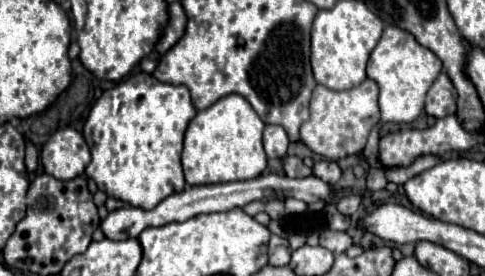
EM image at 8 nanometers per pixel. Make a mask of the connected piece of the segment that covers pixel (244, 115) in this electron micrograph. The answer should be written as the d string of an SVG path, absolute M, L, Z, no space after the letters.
M225 95L211 107L197 111L185 131L183 171L189 185L247 181L259 177L267 167L261 143L265 123L241 95Z

